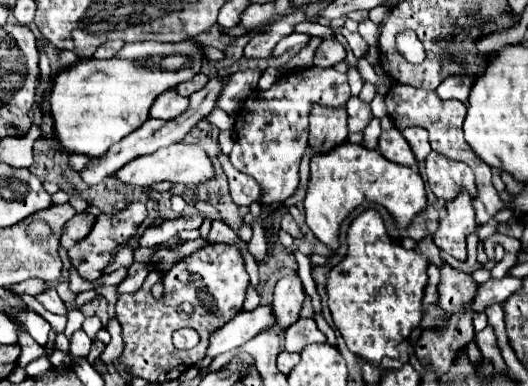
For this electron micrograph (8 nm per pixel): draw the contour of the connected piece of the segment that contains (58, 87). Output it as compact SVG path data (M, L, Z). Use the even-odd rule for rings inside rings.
M194 39L180 43L128 43L116 57L106 61L80 59L76 65L62 71L54 79L52 93L46 97L50 103L50 119L56 125L58 141L70 153L102 157L110 145L130 135L150 117L148 111L160 93L176 89L180 83L190 81L196 73L200 73L202 61L202 47ZM168 55L188 55L190 65L176 71L166 71L160 67L160 61Z

